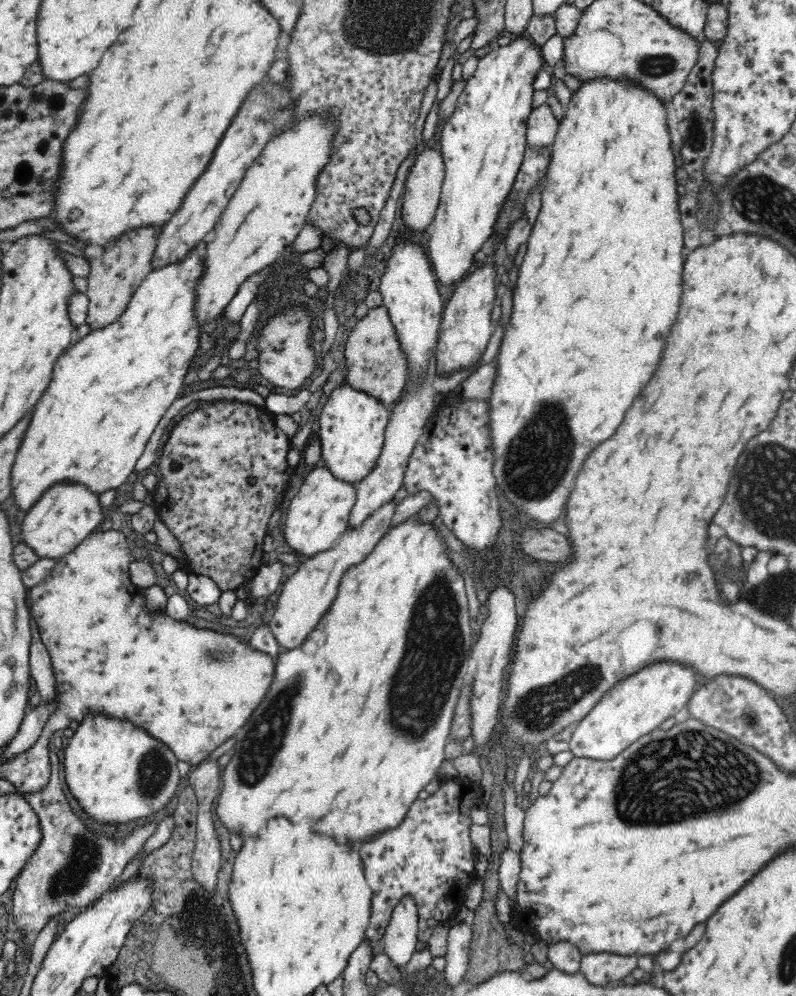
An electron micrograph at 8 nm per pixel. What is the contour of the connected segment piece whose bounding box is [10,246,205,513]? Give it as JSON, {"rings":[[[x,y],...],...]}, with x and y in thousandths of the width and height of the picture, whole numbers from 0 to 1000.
{"rings":[[[251,247],[231,263],[190,272],[144,324],[117,331],[92,343],[70,361],[63,388],[43,410],[30,444],[25,446],[13,470],[14,500],[28,514],[39,512],[41,506],[69,486],[88,482],[126,497],[153,488],[168,475],[168,468],[181,454],[181,448],[211,408],[224,400],[241,360],[250,356],[251,330],[244,322],[244,289],[258,271],[254,255],[256,253]]]}

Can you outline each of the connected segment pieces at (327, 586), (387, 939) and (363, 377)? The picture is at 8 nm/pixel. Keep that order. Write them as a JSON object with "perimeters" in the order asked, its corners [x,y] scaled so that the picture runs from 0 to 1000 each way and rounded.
{"perimeters":[[[[495,502],[487,503],[451,529],[437,530],[431,537],[426,538],[421,548],[415,552],[379,562],[374,572],[362,578],[361,583],[352,589],[345,610],[339,612],[334,621],[356,653],[367,653],[377,649],[398,630],[423,599],[431,576],[435,576],[440,569],[454,565],[469,553],[477,541],[487,534],[497,509]]],[[[508,901],[494,912],[481,944],[481,957],[504,975],[515,966],[525,945],[525,915],[518,901]]],[[[485,309],[464,311],[457,319],[448,322],[436,337],[428,366],[428,373],[433,376],[431,386],[489,409],[504,401],[511,384],[511,365]]]]}

